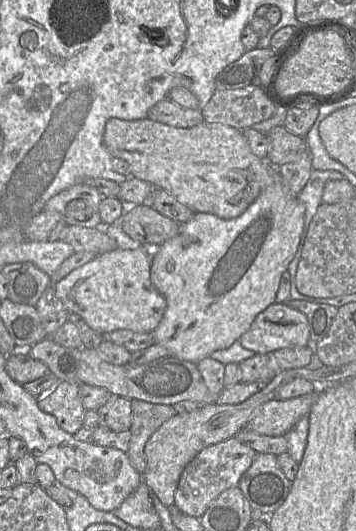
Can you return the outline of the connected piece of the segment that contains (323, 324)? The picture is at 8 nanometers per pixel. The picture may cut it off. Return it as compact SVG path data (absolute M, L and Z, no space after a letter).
M288 300L284 303L306 315L309 324L310 343L317 343L327 335L338 311L338 308L328 304L300 300Z

